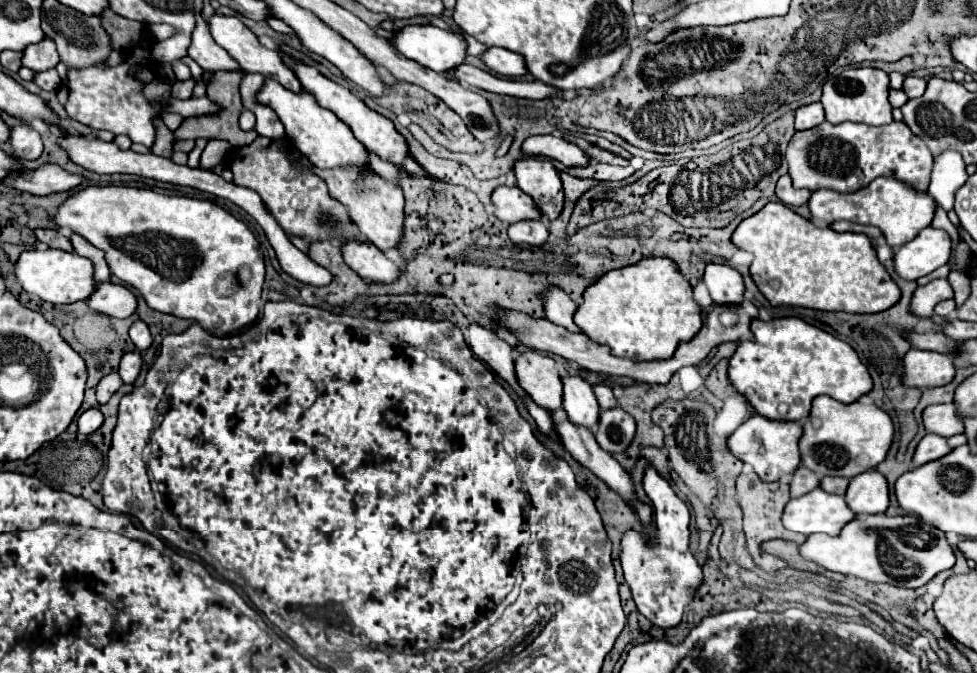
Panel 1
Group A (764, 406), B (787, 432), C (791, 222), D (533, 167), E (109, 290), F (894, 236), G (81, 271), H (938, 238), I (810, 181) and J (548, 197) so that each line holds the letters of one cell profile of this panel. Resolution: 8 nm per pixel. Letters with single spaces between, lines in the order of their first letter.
A
B
C
D J
E
F
G
H
I

